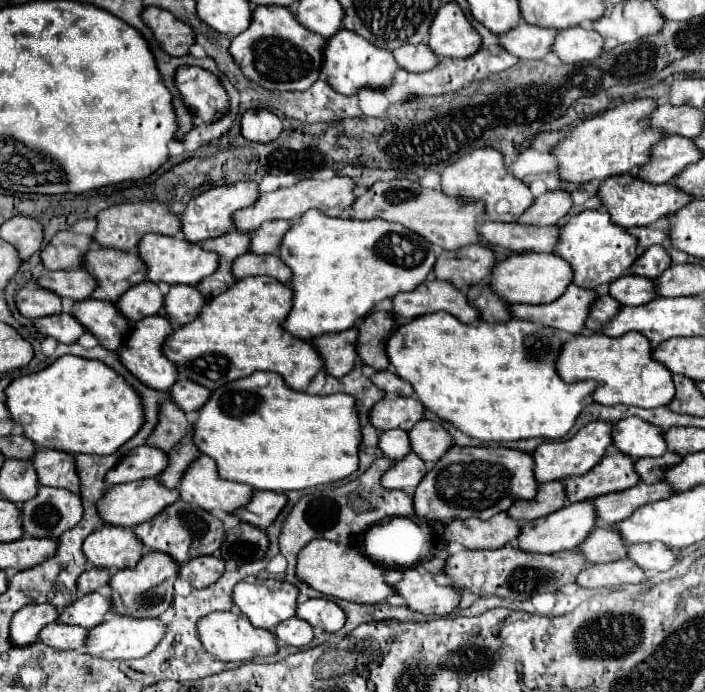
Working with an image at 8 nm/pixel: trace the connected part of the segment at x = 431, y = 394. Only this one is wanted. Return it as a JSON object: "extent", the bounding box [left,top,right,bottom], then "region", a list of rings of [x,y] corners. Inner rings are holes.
{"extent":[387,312,597,442],"region":[[[433,312],[419,316],[409,324],[403,324],[387,342],[387,356],[403,380],[409,380],[415,388],[417,398],[425,408],[433,410],[439,418],[449,420],[455,428],[467,436],[485,442],[509,442],[521,438],[563,438],[573,426],[577,416],[583,412],[583,400],[595,392],[597,382],[575,382],[567,384],[555,370],[561,354],[563,340],[553,328],[515,320],[509,322],[485,322],[463,324],[449,312]]]}

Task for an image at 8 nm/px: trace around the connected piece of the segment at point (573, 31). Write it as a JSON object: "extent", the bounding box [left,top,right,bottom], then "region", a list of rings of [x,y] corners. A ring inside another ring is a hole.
{"extent":[553,26,603,64],"region":[[[581,26],[559,30],[553,42],[553,54],[565,64],[593,60],[601,54],[601,50],[603,50],[603,38],[597,32]]]}

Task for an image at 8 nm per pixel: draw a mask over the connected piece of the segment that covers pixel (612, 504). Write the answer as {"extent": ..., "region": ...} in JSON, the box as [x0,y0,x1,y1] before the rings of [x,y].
{"extent":[593,482,675,526],"region":[[[639,482],[637,486],[633,486],[629,490],[599,496],[593,500],[595,508],[597,508],[597,524],[603,524],[603,526],[617,524],[621,520],[627,520],[637,508],[641,508],[649,502],[655,502],[655,500],[669,498],[673,494],[675,492],[667,482],[657,482],[651,486]]]}

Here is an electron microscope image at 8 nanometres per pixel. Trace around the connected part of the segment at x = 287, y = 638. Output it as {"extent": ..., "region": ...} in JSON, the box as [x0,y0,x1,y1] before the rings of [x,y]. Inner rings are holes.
{"extent":[273,616,315,646],"region":[[[293,616],[289,620],[283,620],[273,632],[281,642],[291,644],[291,646],[307,646],[315,638],[313,626],[303,622],[297,616]]]}

